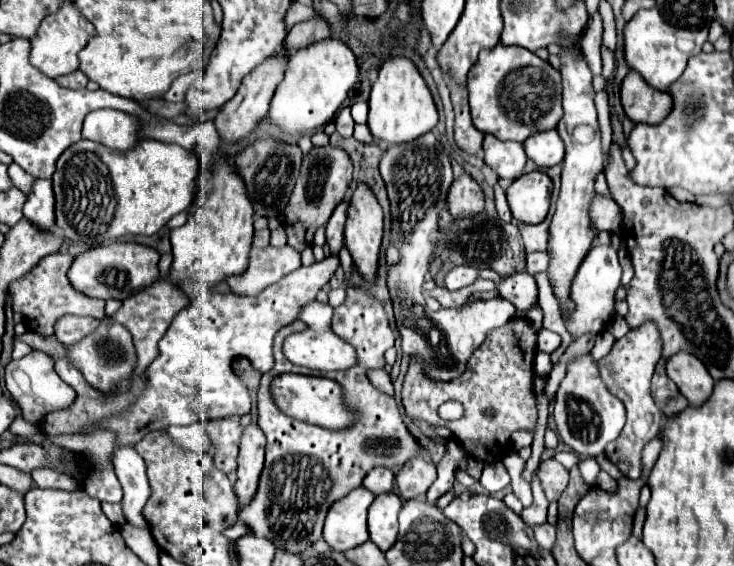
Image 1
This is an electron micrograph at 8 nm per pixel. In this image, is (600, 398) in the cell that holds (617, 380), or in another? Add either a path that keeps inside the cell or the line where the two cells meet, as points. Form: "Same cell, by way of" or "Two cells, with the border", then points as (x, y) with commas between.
Two cells, with the border (597, 361), (601, 380), (606, 384), (609, 392), (621, 400), (626, 410), (625, 427), (621, 430), (619, 437), (605, 448), (604, 453)

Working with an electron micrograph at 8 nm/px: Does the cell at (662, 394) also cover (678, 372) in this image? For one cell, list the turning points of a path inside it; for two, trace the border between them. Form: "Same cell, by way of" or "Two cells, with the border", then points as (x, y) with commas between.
Two cells, with the border (666, 359), (665, 370), (667, 376), (676, 384), (676, 387), (679, 388), (681, 394), (685, 396), (685, 398), (689, 401), (689, 405)

